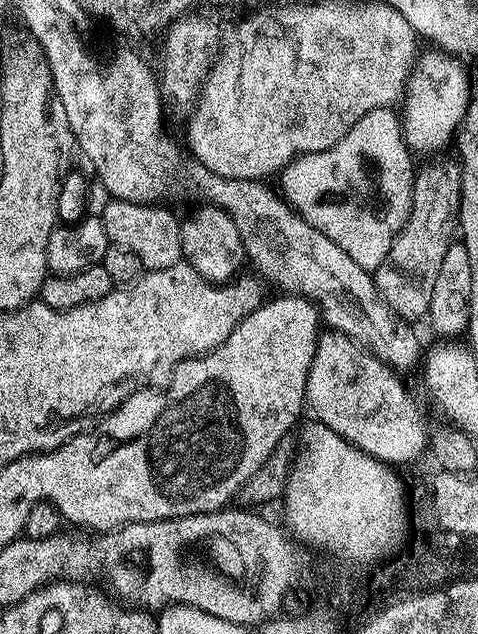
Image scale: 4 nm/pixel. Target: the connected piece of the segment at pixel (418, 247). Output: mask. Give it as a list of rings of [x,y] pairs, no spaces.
[[[432,160],[429,166],[424,166],[415,171],[412,180],[412,207],[408,213],[408,219],[406,224],[398,232],[398,236],[394,240],[394,244],[390,244],[390,252],[386,256],[386,260],[382,260],[382,264],[377,270],[374,271],[375,282],[377,290],[384,300],[385,305],[391,313],[397,315],[399,319],[403,319],[405,322],[412,324],[415,323],[415,318],[423,319],[428,312],[428,305],[430,304],[430,296],[434,292],[434,279],[438,276],[438,268],[442,264],[442,259],[446,256],[446,248],[449,242],[453,241],[454,238],[454,223],[457,221],[457,210],[459,208],[460,200],[460,168],[455,161],[452,162],[436,162],[440,160]]]

